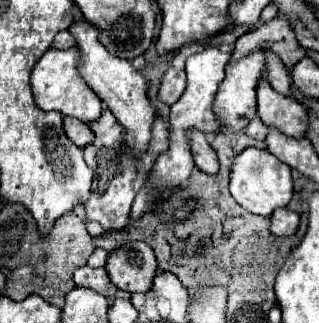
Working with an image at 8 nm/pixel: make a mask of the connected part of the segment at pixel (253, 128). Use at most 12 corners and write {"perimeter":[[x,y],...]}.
{"perimeter":[[260,117],[248,123],[244,129],[248,137],[264,141],[268,127]]}

